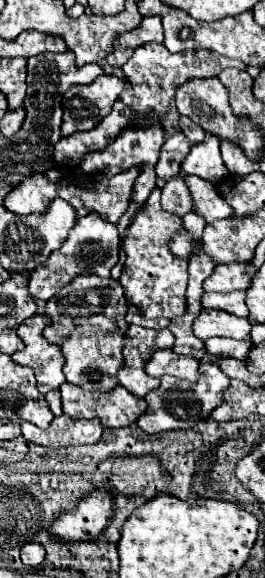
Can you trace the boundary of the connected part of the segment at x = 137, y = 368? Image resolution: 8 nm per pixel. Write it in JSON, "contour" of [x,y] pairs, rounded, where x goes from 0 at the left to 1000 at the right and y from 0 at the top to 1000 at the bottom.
{"contour":[[[494,564],[472,574],[472,599],[464,599],[472,633],[442,647],[449,664],[525,689],[600,671],[600,654],[555,651],[547,630],[562,626],[562,616],[577,616],[577,609],[608,602],[653,602],[653,588],[660,581],[638,567],[562,571],[540,564]]]}

